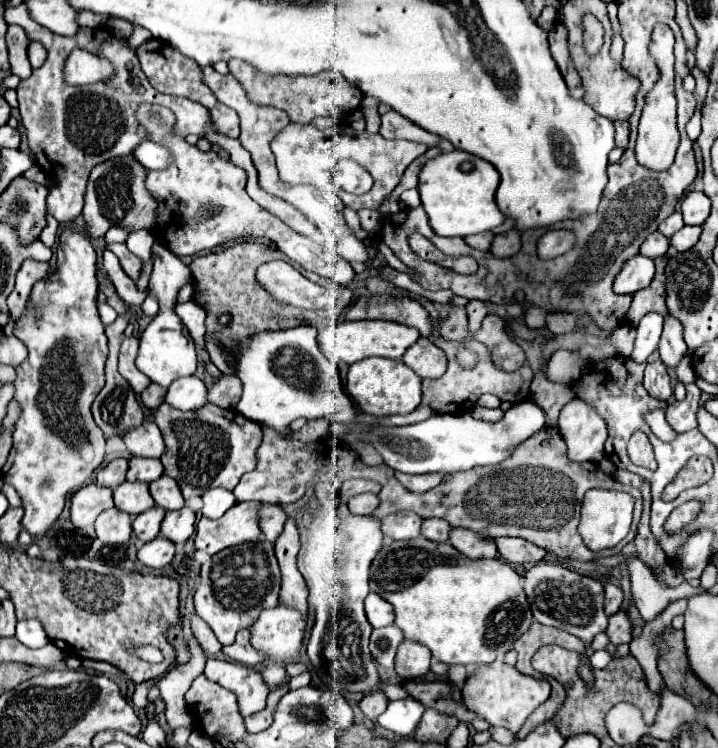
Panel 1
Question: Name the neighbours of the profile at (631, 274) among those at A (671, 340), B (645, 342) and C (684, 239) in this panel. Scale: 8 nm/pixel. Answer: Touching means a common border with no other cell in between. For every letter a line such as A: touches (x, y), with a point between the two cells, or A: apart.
A: apart
B: apart
C: apart

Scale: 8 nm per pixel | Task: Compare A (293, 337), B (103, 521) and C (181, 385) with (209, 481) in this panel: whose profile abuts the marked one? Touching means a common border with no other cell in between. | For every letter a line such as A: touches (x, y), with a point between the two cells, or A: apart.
A: touches (247, 418)
B: apart
C: touches (185, 410)

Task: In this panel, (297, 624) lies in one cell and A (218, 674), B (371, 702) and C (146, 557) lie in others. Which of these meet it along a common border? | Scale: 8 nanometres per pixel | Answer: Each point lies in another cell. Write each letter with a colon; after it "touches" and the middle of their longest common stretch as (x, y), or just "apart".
A: touches (263, 678)
B: apart
C: apart

